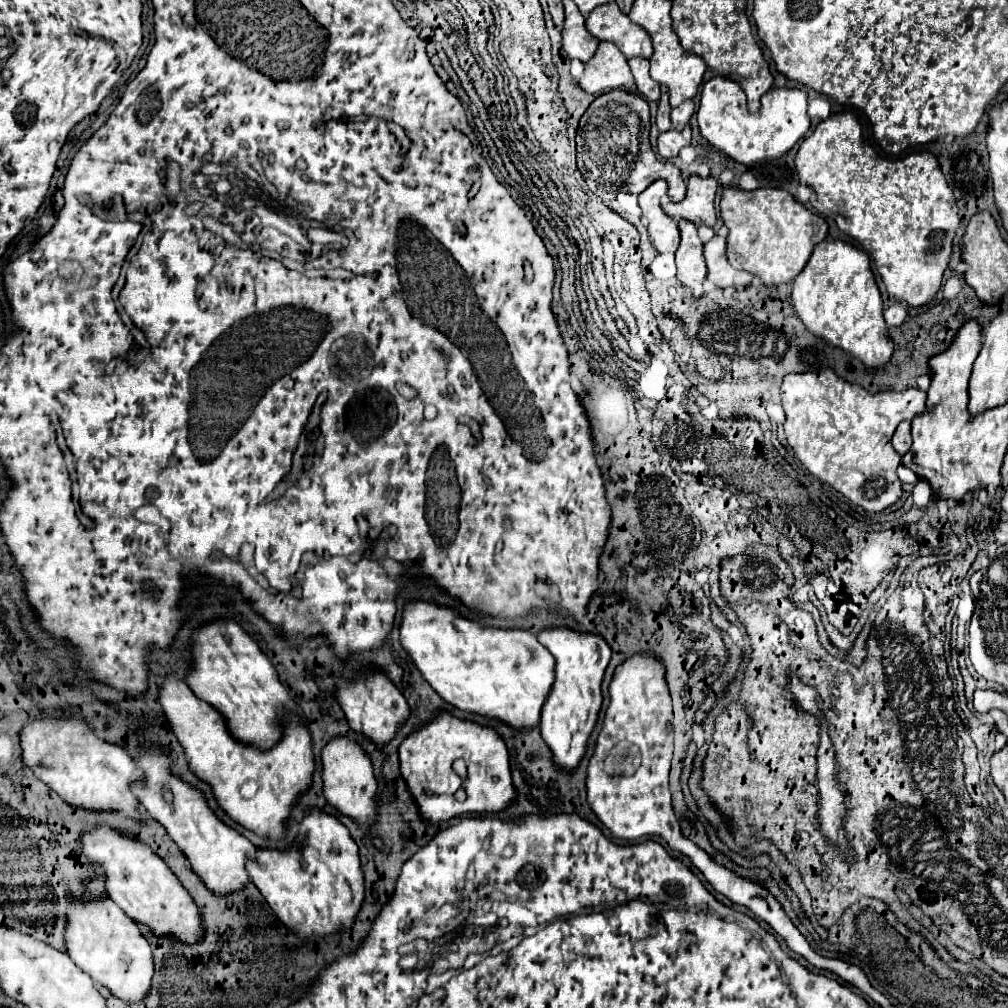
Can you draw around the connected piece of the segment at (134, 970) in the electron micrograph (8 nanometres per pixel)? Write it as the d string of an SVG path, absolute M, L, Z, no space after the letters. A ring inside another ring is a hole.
M68 900L68 924L66 924L66 942L68 942L68 956L74 960L74 964L84 970L96 984L106 986L116 998L134 1004L142 1002L152 986L152 974L154 974L154 954L142 932L138 930L136 922L124 916L124 912L112 902L112 900L100 900L100 902L78 902Z

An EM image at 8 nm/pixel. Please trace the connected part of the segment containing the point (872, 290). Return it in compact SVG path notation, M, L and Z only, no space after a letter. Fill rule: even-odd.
M842 240L816 244L808 264L794 278L792 302L800 320L818 338L830 340L830 344L854 354L872 368L890 360L894 348L888 338L883 301L866 252Z

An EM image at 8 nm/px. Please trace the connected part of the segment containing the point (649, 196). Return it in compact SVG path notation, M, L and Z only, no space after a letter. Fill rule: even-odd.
M656 180L654 184L650 184L640 196L640 208L644 212L644 218L664 218L666 214L660 208L660 198L666 196L668 192L668 184L664 180Z

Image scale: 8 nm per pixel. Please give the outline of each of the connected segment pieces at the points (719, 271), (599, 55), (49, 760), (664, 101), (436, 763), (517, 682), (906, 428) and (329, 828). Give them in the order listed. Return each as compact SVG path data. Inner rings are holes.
M714 236L710 242L704 244L704 256L708 264L708 280L716 288L728 286L748 286L754 276L750 272L742 272L730 266L726 258L726 238Z
M600 42L592 60L584 64L584 72L580 78L582 90L594 96L606 94L616 88L626 88L632 82L634 78L626 56L612 42Z
M76 714L72 718L40 718L28 722L22 732L22 760L48 784L68 806L92 810L92 812L118 812L136 822L146 822L148 812L132 792L132 784L144 778L144 772L136 768L126 750L108 744L98 738L92 728Z
M662 86L662 98L658 102L658 114L656 114L656 124L660 132L670 130L670 104L668 104L668 88Z
M440 712L426 728L412 732L400 746L400 768L402 778L418 806L422 820L430 824L446 822L450 818L468 812L502 812L510 808L516 800L516 788L512 784L508 752L502 738L492 728L482 728L474 722L454 718L448 712ZM464 758L468 766L466 780L462 780L454 770L452 762ZM464 788L466 800L458 800L456 792Z
M412 602L406 606L402 616L400 640L428 684L454 708L498 720L518 732L522 728L538 728L542 706L554 684L554 658L534 634L526 630L482 628L478 622L462 618L452 608L430 602Z
M900 422L900 426L894 432L892 446L898 454L906 454L912 446L912 434L910 434L910 422Z
M308 812L298 826L308 834L302 854L298 850L256 850L256 860L248 864L250 878L280 922L304 940L350 930L364 902L358 846L346 826L324 812Z

